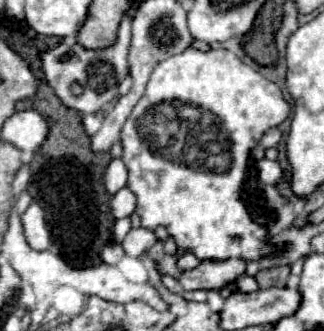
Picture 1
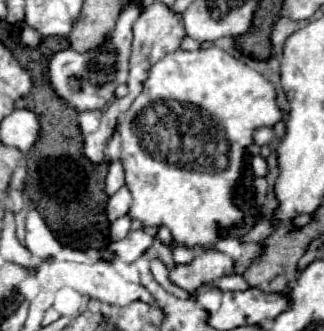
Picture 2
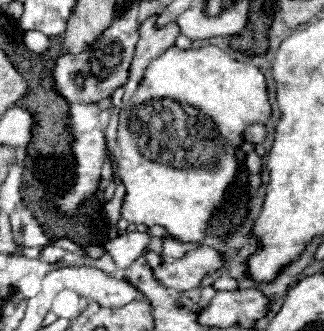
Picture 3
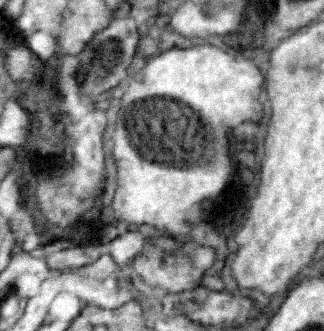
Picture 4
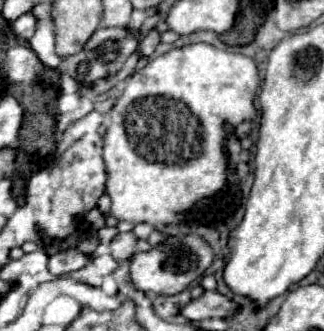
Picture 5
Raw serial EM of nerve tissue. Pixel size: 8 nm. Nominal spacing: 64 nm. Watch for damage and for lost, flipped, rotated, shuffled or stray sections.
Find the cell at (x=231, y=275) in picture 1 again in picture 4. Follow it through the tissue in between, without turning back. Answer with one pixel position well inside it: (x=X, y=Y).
(x=179, y=273)

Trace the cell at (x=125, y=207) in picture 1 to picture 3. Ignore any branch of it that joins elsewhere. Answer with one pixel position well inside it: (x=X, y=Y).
(x=113, y=209)

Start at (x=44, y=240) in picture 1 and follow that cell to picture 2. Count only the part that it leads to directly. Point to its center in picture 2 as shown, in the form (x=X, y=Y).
(x=41, y=242)

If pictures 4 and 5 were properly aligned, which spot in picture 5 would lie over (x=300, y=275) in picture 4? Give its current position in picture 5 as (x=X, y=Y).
(x=300, y=275)

